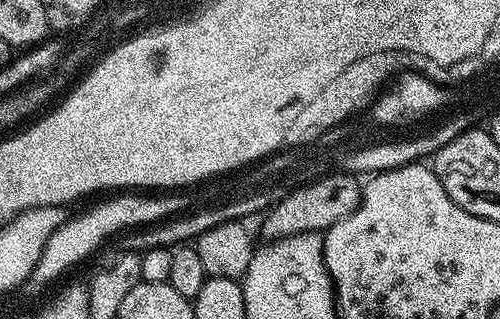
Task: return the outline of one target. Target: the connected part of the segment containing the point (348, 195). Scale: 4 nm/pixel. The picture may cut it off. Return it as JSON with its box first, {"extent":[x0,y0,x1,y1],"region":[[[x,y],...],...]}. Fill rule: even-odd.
{"extent":[263,170,361,241],"region":[[[339,170],[321,175],[281,197],[267,209],[266,215],[263,217],[263,219],[265,218],[264,232],[268,235],[265,237],[269,241],[273,241],[281,240],[283,236],[293,236],[303,232],[323,233],[342,218],[346,218],[360,205],[361,191],[361,181],[355,175]]]}

